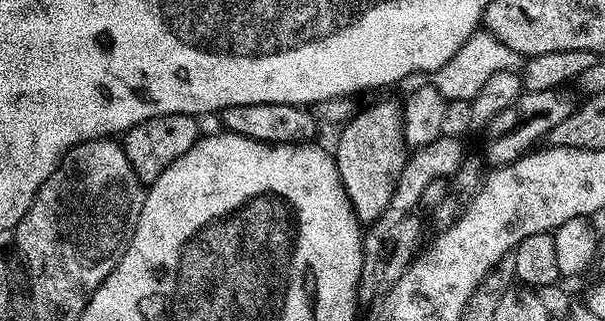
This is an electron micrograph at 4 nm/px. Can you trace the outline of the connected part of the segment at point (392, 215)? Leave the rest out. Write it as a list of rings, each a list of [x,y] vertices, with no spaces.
[[[439,137],[430,144],[417,148],[415,152],[407,158],[405,169],[401,173],[401,177],[394,187],[394,193],[390,198],[389,206],[386,207],[385,213],[376,222],[371,224],[364,238],[364,262],[362,263],[362,275],[358,286],[358,293],[361,298],[372,297],[376,293],[376,284],[380,281],[380,273],[382,274],[382,266],[386,256],[386,242],[391,238],[394,227],[398,227],[398,223],[402,223],[402,219],[407,213],[417,212],[420,200],[422,199],[422,190],[428,186],[434,179],[442,179],[443,177],[451,178],[452,173],[456,173],[460,169],[460,160],[464,157],[464,149],[461,138],[458,137]]]

